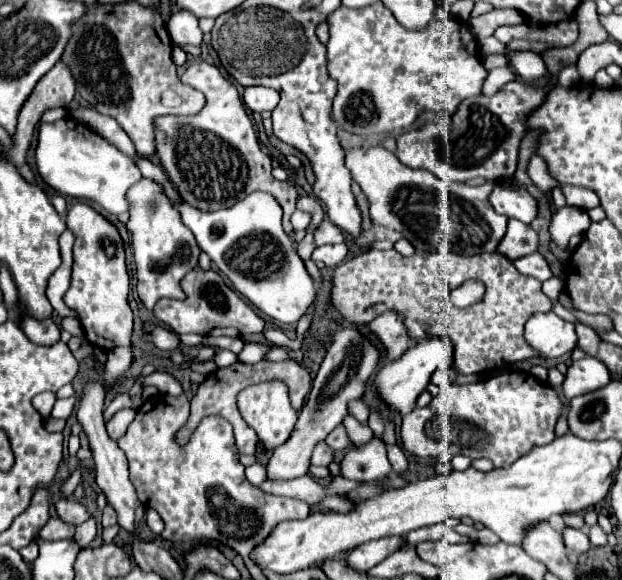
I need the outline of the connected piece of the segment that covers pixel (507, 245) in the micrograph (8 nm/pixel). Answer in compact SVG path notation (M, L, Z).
M509 220L507 234L503 236L497 250L503 256L507 256L509 260L517 260L521 256L533 254L537 250L537 246L539 246L537 232L529 224L523 224L519 220Z

